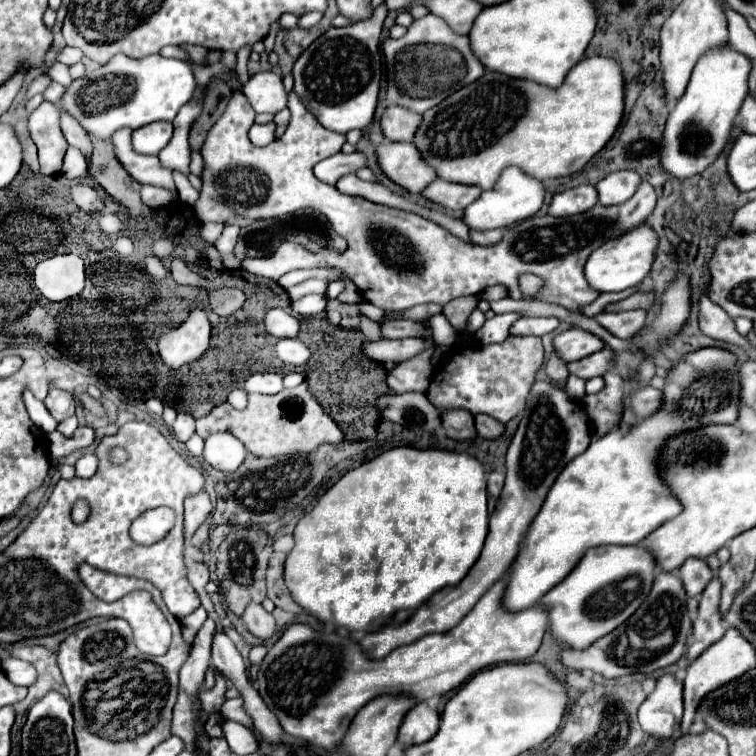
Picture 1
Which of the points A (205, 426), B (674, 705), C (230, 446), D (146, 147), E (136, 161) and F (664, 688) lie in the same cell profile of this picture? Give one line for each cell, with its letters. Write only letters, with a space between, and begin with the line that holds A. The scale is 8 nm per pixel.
A
B F
C
D
E

